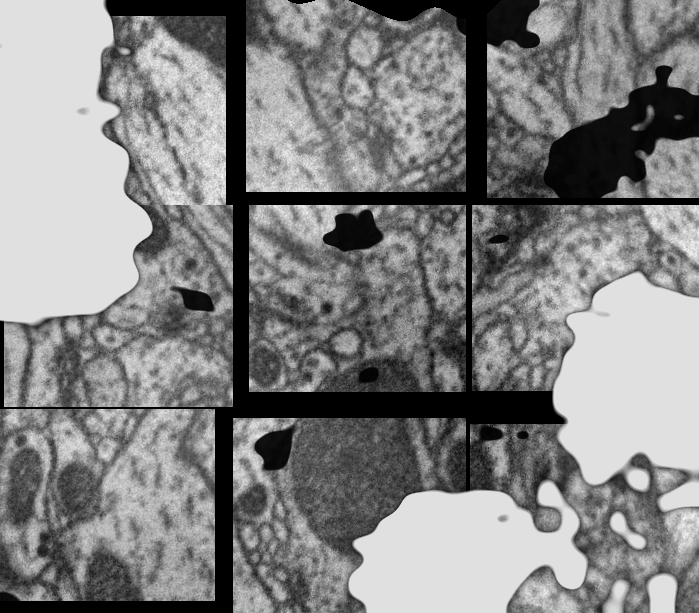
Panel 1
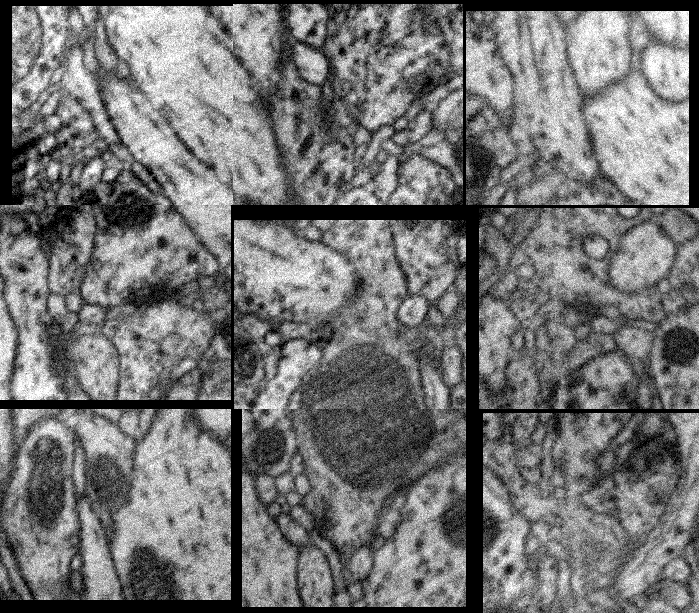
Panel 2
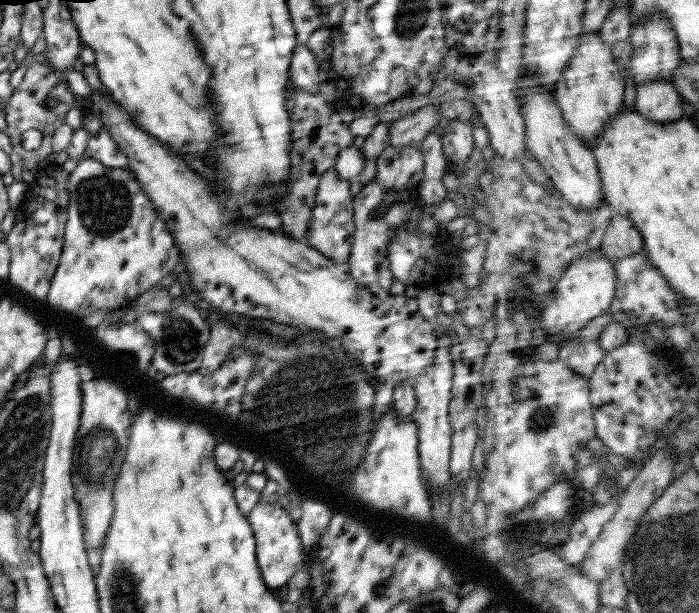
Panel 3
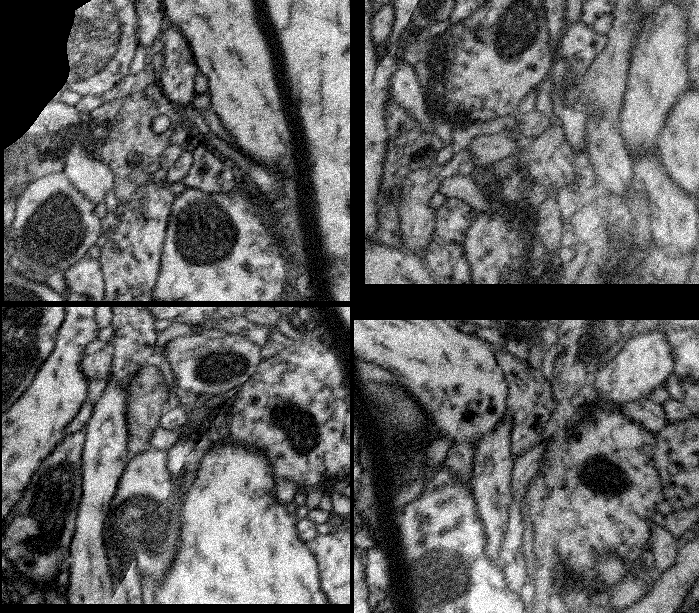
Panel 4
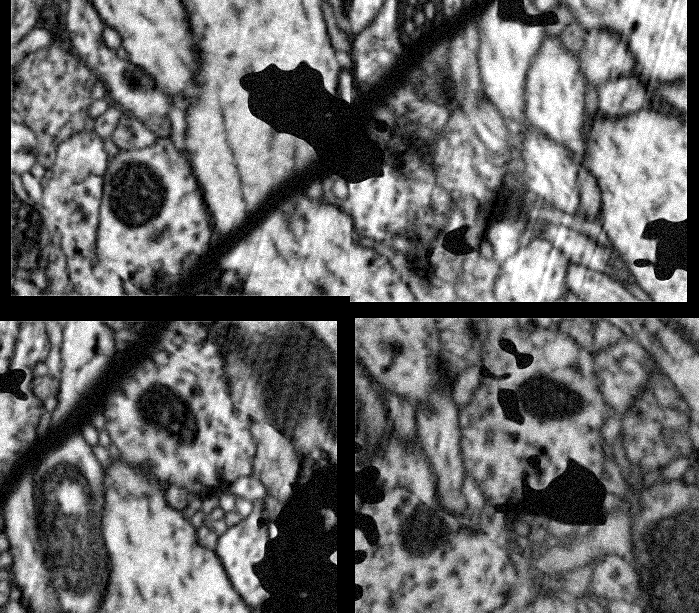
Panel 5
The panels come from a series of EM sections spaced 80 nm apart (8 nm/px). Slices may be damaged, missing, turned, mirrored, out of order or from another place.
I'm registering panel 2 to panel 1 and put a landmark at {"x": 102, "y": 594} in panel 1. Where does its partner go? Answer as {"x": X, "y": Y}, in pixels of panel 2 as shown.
{"x": 135, "y": 570}

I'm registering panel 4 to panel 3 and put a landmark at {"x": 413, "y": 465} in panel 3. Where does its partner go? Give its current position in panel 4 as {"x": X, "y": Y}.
{"x": 469, "y": 499}

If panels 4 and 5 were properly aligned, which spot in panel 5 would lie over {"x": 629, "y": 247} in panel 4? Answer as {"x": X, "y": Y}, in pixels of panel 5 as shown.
{"x": 505, "y": 185}

